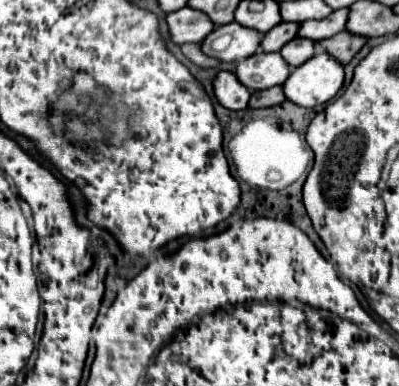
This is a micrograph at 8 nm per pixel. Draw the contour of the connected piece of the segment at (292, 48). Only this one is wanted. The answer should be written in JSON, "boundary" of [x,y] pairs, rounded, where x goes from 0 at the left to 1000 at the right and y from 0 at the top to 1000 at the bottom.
{"boundary":[[[739,96],[739,101],[724,106],[699,137],[714,148],[714,158],[719,158],[729,174],[749,174],[749,168],[759,168],[769,153],[784,148],[784,137],[789,137],[789,111],[774,106],[774,101],[759,101],[759,96]]]}

